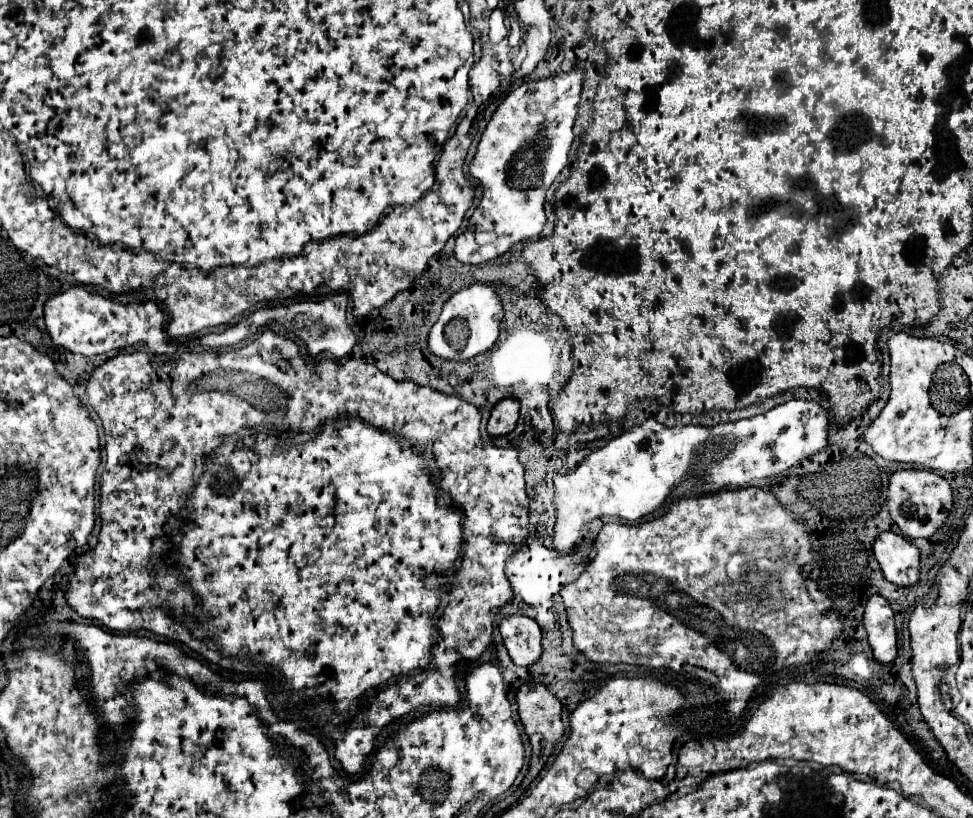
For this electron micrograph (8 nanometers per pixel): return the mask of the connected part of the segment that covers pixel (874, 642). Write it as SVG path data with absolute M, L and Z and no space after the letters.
M870 596L864 610L864 626L868 632L868 642L874 650L874 660L890 664L898 656L898 638L894 628L894 612L882 596Z

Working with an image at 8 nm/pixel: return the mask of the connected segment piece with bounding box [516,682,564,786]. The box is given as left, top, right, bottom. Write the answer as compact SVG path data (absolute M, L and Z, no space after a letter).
M526 682L518 694L516 694L516 704L518 704L518 714L520 714L520 720L526 728L526 734L530 738L530 746L532 746L532 760L530 760L530 770L524 778L524 786L528 786L538 774L540 770L546 766L548 758L552 756L554 752L554 746L556 742L562 738L564 734L564 724L562 724L562 704L560 700L544 686L544 684L536 684L536 682Z

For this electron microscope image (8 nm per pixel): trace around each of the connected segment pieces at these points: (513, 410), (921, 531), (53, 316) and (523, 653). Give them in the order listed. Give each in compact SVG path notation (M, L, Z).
M502 398L492 408L492 414L488 420L488 432L492 436L504 436L512 432L518 422L518 410L520 410L520 404L516 402L516 398Z
M900 470L890 476L888 488L888 510L892 520L908 538L930 538L938 528L944 526L954 494L950 484L930 470Z
M76 286L66 292L54 294L46 300L44 306L44 322L54 344L82 356L108 354L112 352L112 348L118 350L138 342L148 344L148 348L156 354L172 354L172 344L164 334L166 320L166 314L160 310L156 302L112 302L98 292L86 290L84 286Z
M506 616L500 624L504 646L516 666L530 668L542 654L542 630L526 616Z

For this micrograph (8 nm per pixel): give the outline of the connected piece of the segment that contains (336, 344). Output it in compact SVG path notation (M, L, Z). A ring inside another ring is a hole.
M334 294L320 302L300 302L300 338L308 346L308 354L312 358L316 358L320 352L330 352L334 358L344 358L358 344L356 334L346 324L346 308L348 308L346 294L338 296Z

